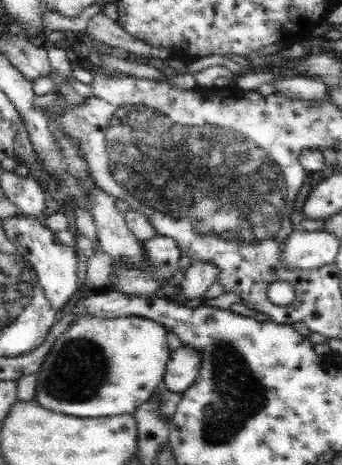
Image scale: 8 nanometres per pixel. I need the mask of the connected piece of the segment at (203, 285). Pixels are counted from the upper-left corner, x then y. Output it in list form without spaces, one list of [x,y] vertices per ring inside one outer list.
[[[197,261],[192,263],[181,282],[181,290],[186,299],[195,299],[204,294],[213,283],[217,283],[219,269],[213,261]]]

